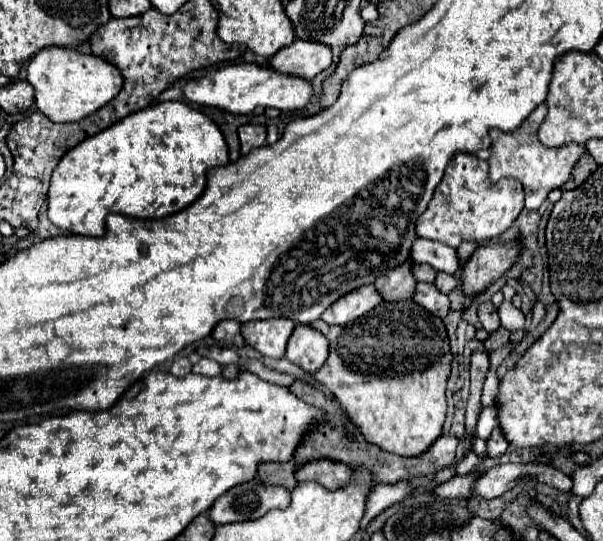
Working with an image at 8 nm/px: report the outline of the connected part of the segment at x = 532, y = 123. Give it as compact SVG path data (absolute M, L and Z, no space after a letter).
M541 104L533 110L533 114L513 132L501 132L493 128L491 134L491 158L489 158L489 178L491 182L497 182L501 178L517 178L525 186L525 204L529 210L537 210L545 200L547 194L555 188L561 188L569 176L577 160L585 154L585 146L579 144L567 144L559 148L543 146L537 138L537 130L545 118L547 106Z

